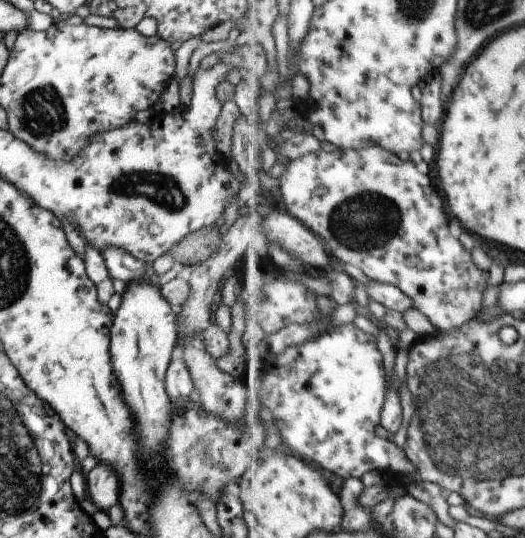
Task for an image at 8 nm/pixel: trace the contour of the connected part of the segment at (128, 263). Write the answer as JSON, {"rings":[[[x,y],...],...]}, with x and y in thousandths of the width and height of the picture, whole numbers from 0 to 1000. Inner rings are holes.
{"rings":[[[198,463],[190,467],[190,474],[198,483],[206,515],[213,520],[229,520],[240,528],[240,522],[248,524],[248,519],[259,519],[278,504],[278,491],[229,463]]]}

